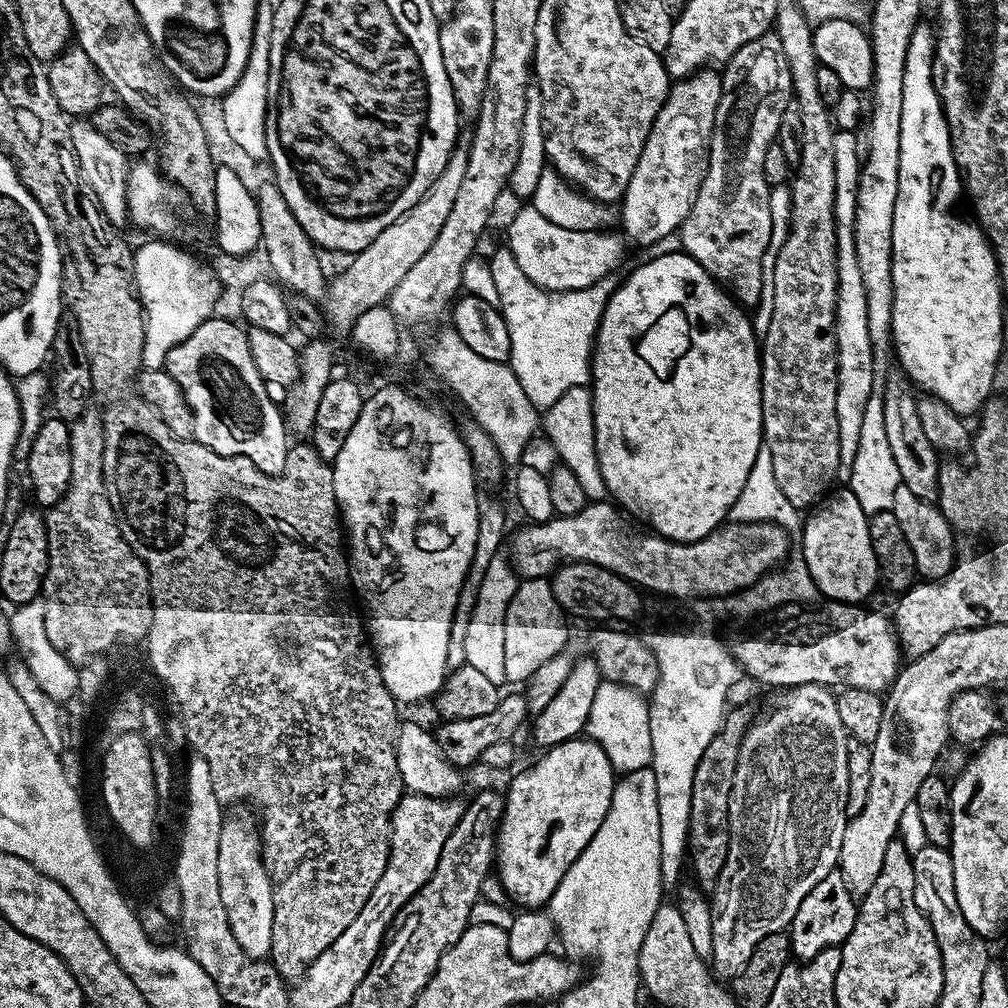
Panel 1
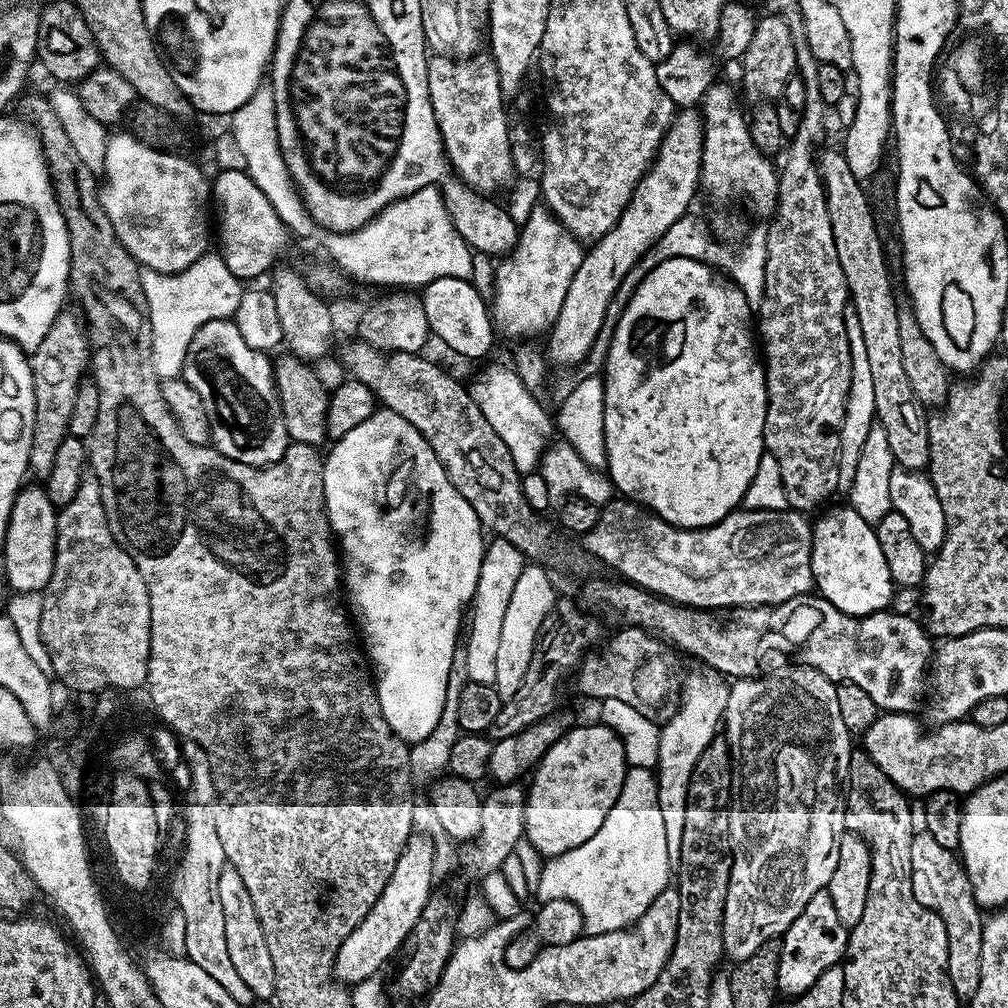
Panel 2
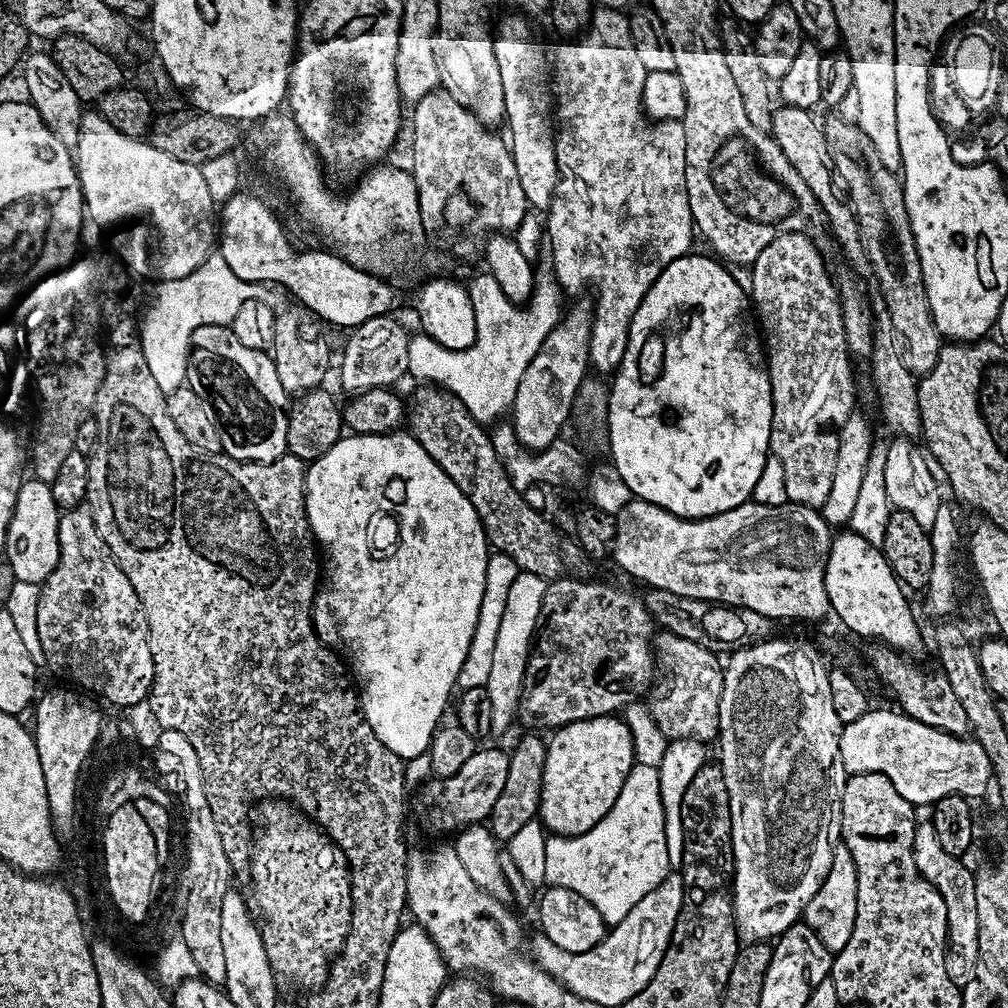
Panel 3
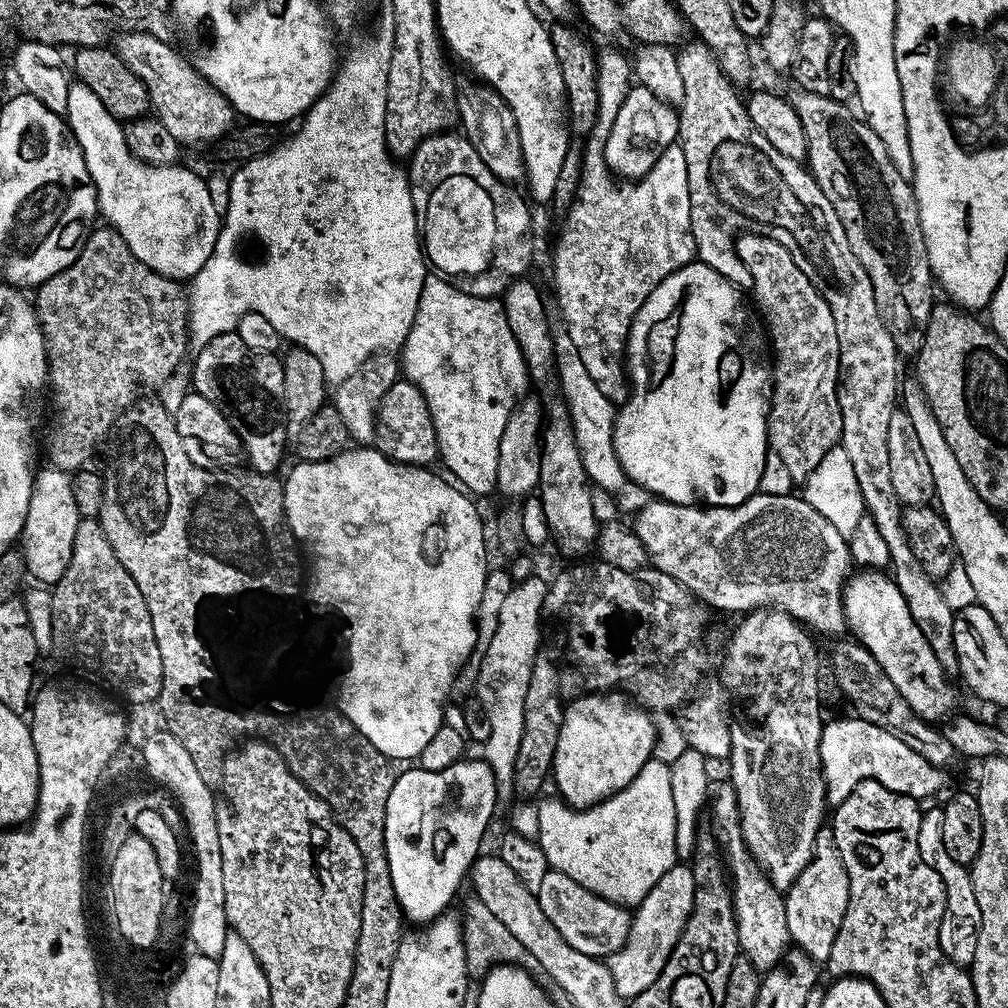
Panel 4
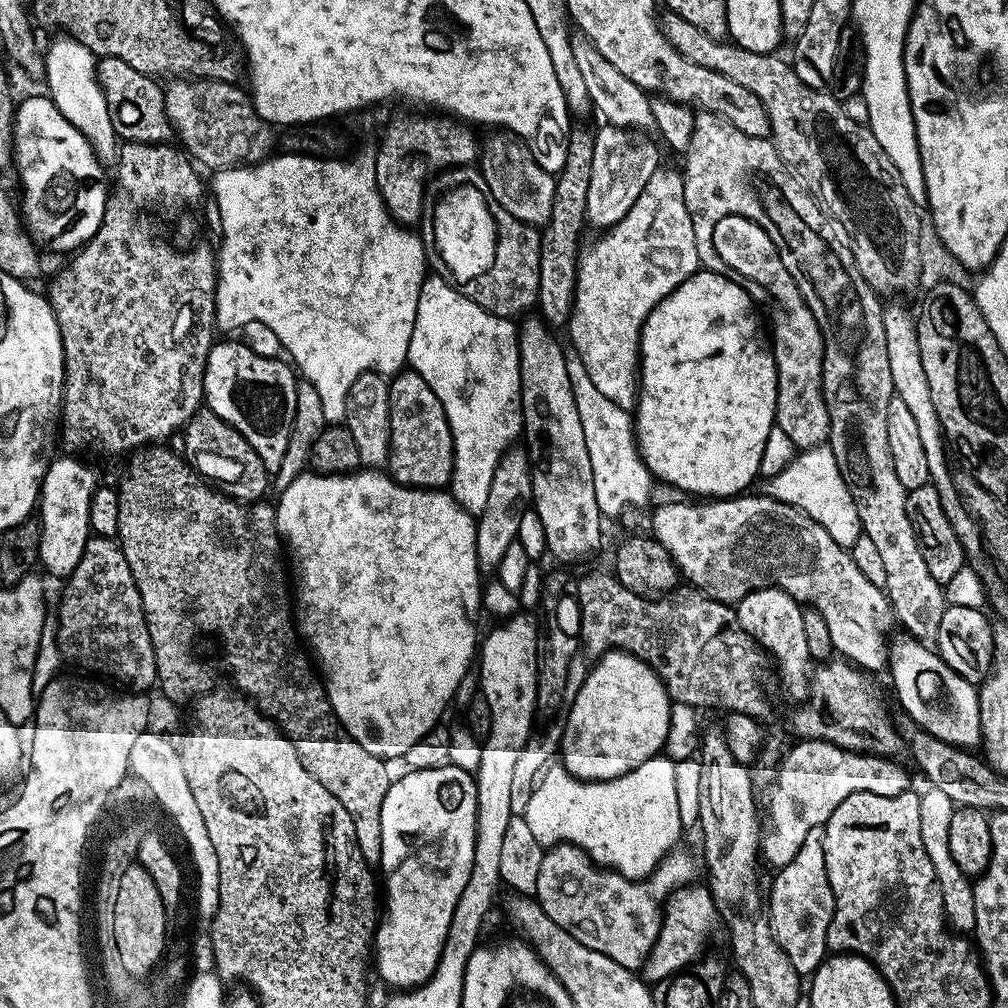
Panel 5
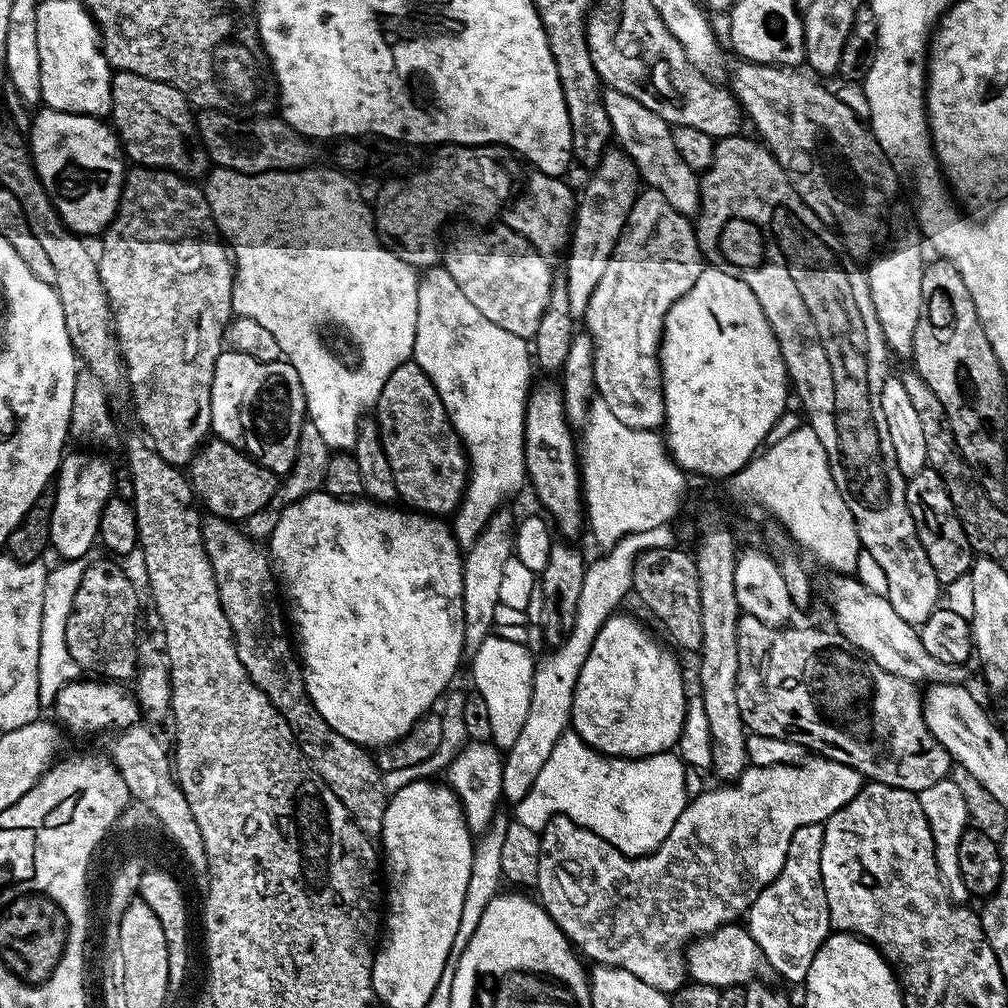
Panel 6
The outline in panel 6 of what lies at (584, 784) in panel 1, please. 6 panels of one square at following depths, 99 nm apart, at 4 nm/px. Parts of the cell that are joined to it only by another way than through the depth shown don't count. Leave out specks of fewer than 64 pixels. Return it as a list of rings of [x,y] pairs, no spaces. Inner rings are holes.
[[[620,615],[609,616],[600,627],[594,646],[590,646],[590,654],[586,654],[586,662],[582,662],[582,674],[578,674],[578,686],[574,690],[570,728],[604,756],[639,760],[641,756],[653,756],[679,745],[688,692],[684,688],[684,672],[676,661],[677,653],[659,644],[634,617]]]

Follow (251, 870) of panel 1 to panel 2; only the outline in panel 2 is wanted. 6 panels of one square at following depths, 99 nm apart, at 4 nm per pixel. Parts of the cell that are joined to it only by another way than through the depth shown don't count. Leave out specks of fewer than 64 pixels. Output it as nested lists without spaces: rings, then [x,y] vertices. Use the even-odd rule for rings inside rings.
[[[225,866],[218,878],[218,898],[222,902],[222,918],[226,922],[226,950],[238,978],[252,991],[258,1001],[271,1001],[274,996],[274,962],[270,962],[270,950],[258,922],[258,914],[246,894],[246,885],[238,878],[238,870]]]

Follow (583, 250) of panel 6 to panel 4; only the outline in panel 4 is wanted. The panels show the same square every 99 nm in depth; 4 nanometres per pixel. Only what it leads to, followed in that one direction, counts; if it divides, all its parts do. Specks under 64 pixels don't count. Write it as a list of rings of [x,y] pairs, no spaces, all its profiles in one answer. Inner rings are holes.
[[[629,88],[628,97],[622,102],[620,113],[612,124],[612,131],[604,139],[604,161],[608,163],[608,171],[628,182],[639,180],[652,169],[661,150],[673,143],[677,136],[677,109],[658,99],[648,88]]]

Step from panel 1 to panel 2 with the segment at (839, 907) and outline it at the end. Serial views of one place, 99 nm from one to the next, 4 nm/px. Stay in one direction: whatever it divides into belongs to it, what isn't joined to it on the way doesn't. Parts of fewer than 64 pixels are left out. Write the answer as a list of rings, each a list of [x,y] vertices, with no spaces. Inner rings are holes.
[[[827,890],[814,894],[810,902],[790,922],[783,936],[779,937],[780,957],[778,958],[778,970],[776,971],[776,991],[781,997],[795,998],[801,996],[826,970],[837,967],[843,961],[848,950],[849,929],[838,922],[838,914],[834,910],[834,902],[830,902],[830,894]]]

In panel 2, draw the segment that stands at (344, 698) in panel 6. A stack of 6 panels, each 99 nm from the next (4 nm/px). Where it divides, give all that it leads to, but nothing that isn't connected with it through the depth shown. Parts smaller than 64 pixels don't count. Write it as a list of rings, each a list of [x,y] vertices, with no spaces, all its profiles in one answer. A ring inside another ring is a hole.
[[[381,407],[381,408],[380,408],[380,409],[379,409],[379,410],[377,410],[377,411],[376,411],[376,412],[375,412],[375,413],[374,413],[374,414],[370,414],[370,418],[366,418],[366,422],[362,422],[362,426],[354,426],[354,430],[350,430],[350,434],[346,434],[346,435],[345,435],[345,436],[344,436],[344,437],[343,437],[343,438],[341,438],[341,440],[337,440],[337,441],[335,441],[335,443],[333,443],[333,444],[332,444],[332,445],[331,445],[331,447],[332,447],[332,449],[330,449],[330,450],[329,450],[329,452],[326,452],[326,459],[325,459],[325,461],[324,461],[324,509],[325,509],[325,510],[326,510],[326,514],[327,514],[327,515],[328,515],[328,527],[329,527],[329,529],[330,529],[330,532],[331,532],[331,535],[332,535],[332,536],[333,536],[333,537],[335,537],[335,539],[336,539],[336,540],[337,540],[337,541],[338,541],[338,552],[339,552],[339,555],[340,555],[340,556],[341,556],[341,557],[342,557],[342,588],[343,588],[343,591],[344,591],[344,592],[345,592],[345,593],[346,593],[346,600],[347,600],[347,603],[348,603],[348,604],[349,604],[349,605],[350,605],[350,608],[351,608],[351,604],[350,604],[350,603],[352,603],[352,608],[353,608],[353,610],[354,610],[354,611],[356,611],[356,616],[357,616],[357,618],[358,618],[358,619],[360,619],[360,620],[364,620],[364,621],[362,621],[362,622],[361,622],[361,624],[360,624],[360,628],[359,628],[359,624],[358,624],[358,636],[359,636],[359,639],[360,639],[360,640],[361,640],[361,641],[362,641],[362,647],[363,647],[363,649],[364,649],[364,651],[365,651],[365,653],[366,653],[366,656],[367,656],[367,659],[368,659],[368,660],[369,660],[369,661],[370,661],[370,664],[371,664],[371,667],[372,667],[372,668],[373,668],[373,669],[374,669],[374,680],[375,680],[375,685],[376,685],[376,693],[377,693],[377,694],[378,694],[378,702],[379,702],[379,703],[380,703],[380,709],[381,709],[381,710],[382,710],[382,714],[383,714],[383,715],[384,715],[384,717],[385,717],[385,718],[386,718],[386,722],[387,722],[387,723],[388,723],[388,725],[390,725],[390,727],[392,727],[392,732],[393,732],[393,733],[394,733],[394,734],[395,734],[395,736],[399,736],[399,737],[400,737],[400,739],[401,739],[401,740],[403,740],[403,741],[405,741],[405,742],[407,742],[407,743],[408,743],[408,744],[409,744],[409,745],[413,745],[413,744],[417,744],[417,743],[419,743],[419,742],[420,742],[420,740],[422,740],[422,739],[424,739],[424,738],[426,738],[426,737],[427,737],[427,736],[428,736],[428,735],[429,735],[429,734],[430,734],[430,732],[431,732],[431,731],[432,731],[432,730],[434,730],[434,728],[435,728],[435,726],[437,726],[437,724],[438,724],[438,718],[439,718],[439,715],[440,715],[440,714],[442,714],[442,708],[443,708],[443,702],[444,702],[444,701],[445,701],[445,699],[446,699],[446,680],[447,680],[447,678],[448,678],[448,677],[449,677],[449,671],[450,671],[450,664],[451,664],[451,663],[452,663],[452,661],[453,661],[453,655],[454,655],[454,650],[455,650],[455,648],[456,648],[456,646],[457,646],[457,645],[458,645],[458,641],[459,641],[459,640],[460,640],[460,639],[461,639],[461,636],[460,636],[460,623],[462,623],[462,622],[463,622],[463,620],[464,620],[464,622],[463,622],[463,624],[464,624],[464,623],[465,623],[465,620],[466,620],[466,613],[467,613],[467,612],[468,612],[468,611],[469,611],[469,608],[470,608],[470,605],[471,605],[471,604],[472,604],[472,603],[473,603],[473,597],[474,597],[474,594],[475,594],[475,588],[476,588],[476,587],[477,587],[477,586],[478,586],[478,576],[479,576],[479,567],[480,567],[480,566],[482,566],[482,560],[483,560],[483,554],[484,554],[484,550],[485,550],[485,547],[486,547],[486,536],[485,536],[485,533],[484,533],[484,532],[483,532],[483,531],[482,531],[482,529],[481,529],[481,527],[480,527],[480,519],[479,519],[479,518],[478,518],[478,517],[477,517],[477,516],[476,516],[476,515],[475,515],[475,514],[474,514],[474,510],[473,510],[473,509],[472,509],[472,507],[471,507],[471,506],[470,506],[470,502],[466,502],[466,498],[462,498],[462,494],[458,494],[458,490],[457,490],[457,489],[456,489],[456,488],[455,488],[455,486],[454,486],[454,485],[452,485],[452,483],[451,483],[451,482],[450,482],[450,478],[449,478],[449,477],[448,477],[448,475],[447,475],[447,474],[446,474],[446,470],[445,470],[445,469],[444,469],[444,467],[443,467],[443,466],[442,466],[442,462],[438,462],[438,458],[437,458],[437,457],[436,457],[436,455],[435,455],[435,454],[434,454],[434,450],[433,450],[433,449],[432,449],[432,447],[431,447],[431,446],[429,446],[429,444],[428,444],[428,443],[427,443],[427,442],[426,442],[426,438],[422,438],[422,434],[418,434],[418,430],[414,430],[414,426],[410,426],[410,422],[406,422],[406,418],[402,418],[402,417],[401,417],[401,416],[399,416],[399,415],[398,415],[398,414],[394,414],[394,413],[393,413],[393,412],[392,412],[392,411],[390,411],[390,410],[389,410],[389,409],[388,409],[388,408],[386,408],[386,407]]]

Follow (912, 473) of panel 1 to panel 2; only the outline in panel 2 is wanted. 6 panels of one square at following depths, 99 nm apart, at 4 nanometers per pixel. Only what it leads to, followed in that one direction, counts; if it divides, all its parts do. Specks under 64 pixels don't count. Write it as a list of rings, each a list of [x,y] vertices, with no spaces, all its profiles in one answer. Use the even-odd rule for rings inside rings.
[[[839,147],[828,148],[819,153],[820,176],[824,182],[824,193],[830,210],[830,222],[834,230],[835,246],[838,250],[838,262],[842,262],[842,274],[848,283],[850,306],[862,326],[862,338],[866,342],[866,362],[870,362],[872,381],[874,382],[874,406],[876,420],[886,430],[890,441],[890,454],[894,454],[897,465],[911,472],[919,472],[928,466],[928,421],[925,413],[910,390],[910,378],[906,378],[906,369],[902,366],[902,338],[898,338],[898,314],[896,296],[892,293],[892,276],[888,273],[888,256],[884,253],[884,244],[880,241],[880,232],[876,229],[876,216],[872,213],[872,204],[864,193],[865,185],[854,178]]]

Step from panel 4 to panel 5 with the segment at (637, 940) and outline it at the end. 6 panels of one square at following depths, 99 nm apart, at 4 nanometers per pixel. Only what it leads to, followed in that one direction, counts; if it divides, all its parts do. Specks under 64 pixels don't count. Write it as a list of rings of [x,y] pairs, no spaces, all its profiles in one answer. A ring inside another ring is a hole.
[[[693,882],[673,892],[664,906],[664,919],[660,922],[656,944],[644,962],[643,979],[648,982],[664,982],[695,964],[701,959],[703,952],[700,951],[703,950],[716,922],[718,924],[716,903],[703,883]]]

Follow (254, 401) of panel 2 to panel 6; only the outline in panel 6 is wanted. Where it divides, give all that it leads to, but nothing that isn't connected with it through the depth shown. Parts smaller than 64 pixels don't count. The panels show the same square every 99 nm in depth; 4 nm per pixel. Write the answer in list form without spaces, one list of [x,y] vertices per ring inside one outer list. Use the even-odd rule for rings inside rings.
[[[221,351],[214,366],[211,426],[219,439],[243,449],[277,478],[284,478],[296,461],[298,434],[305,423],[302,382],[287,359],[258,362],[250,354]]]

